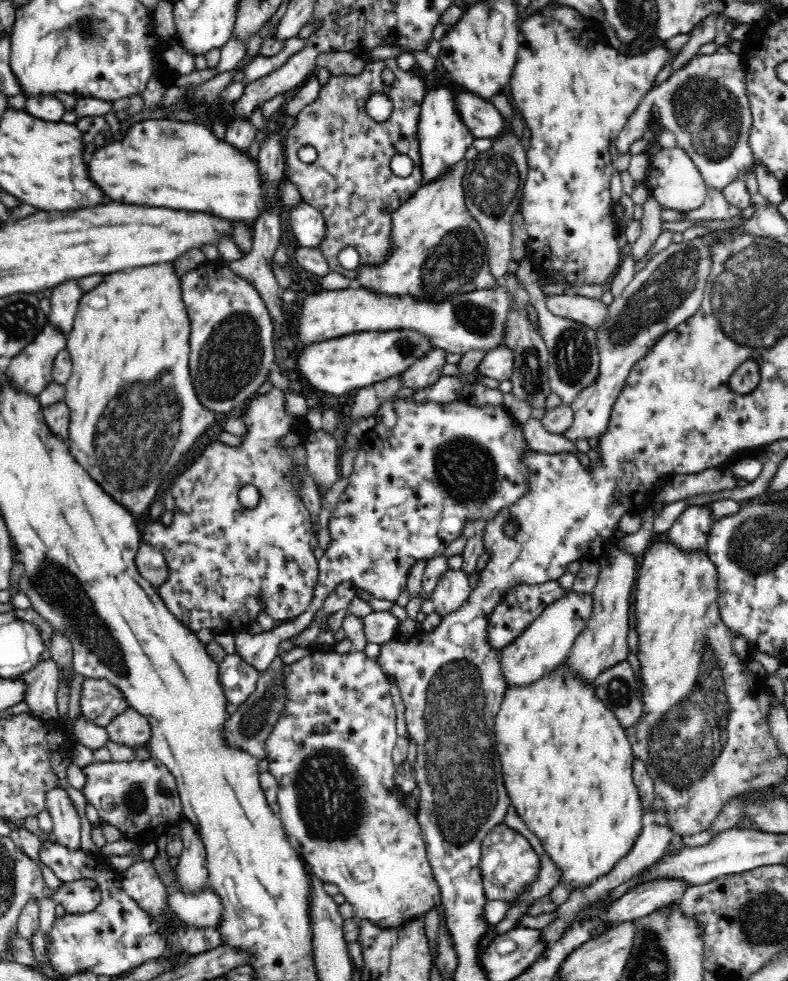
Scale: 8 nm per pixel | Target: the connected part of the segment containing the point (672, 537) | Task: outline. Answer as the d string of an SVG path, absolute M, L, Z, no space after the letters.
M690 506L666 532L667 541L684 553L706 551L712 524L709 506Z

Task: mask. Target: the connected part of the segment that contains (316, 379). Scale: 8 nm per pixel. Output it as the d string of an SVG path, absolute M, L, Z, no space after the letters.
M411 328L370 330L305 346L298 357L298 368L312 386L340 396L401 375L410 365L434 350L435 346L427 336Z

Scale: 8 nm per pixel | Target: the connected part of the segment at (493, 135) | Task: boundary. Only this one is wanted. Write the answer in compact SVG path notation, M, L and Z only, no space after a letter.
M468 91L454 94L456 111L469 132L475 138L496 139L507 129L507 122L500 111L490 102Z

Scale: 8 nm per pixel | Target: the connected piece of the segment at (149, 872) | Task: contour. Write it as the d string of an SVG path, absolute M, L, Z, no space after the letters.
M136 861L121 874L121 885L136 902L152 916L160 917L168 894L157 874L155 861Z

